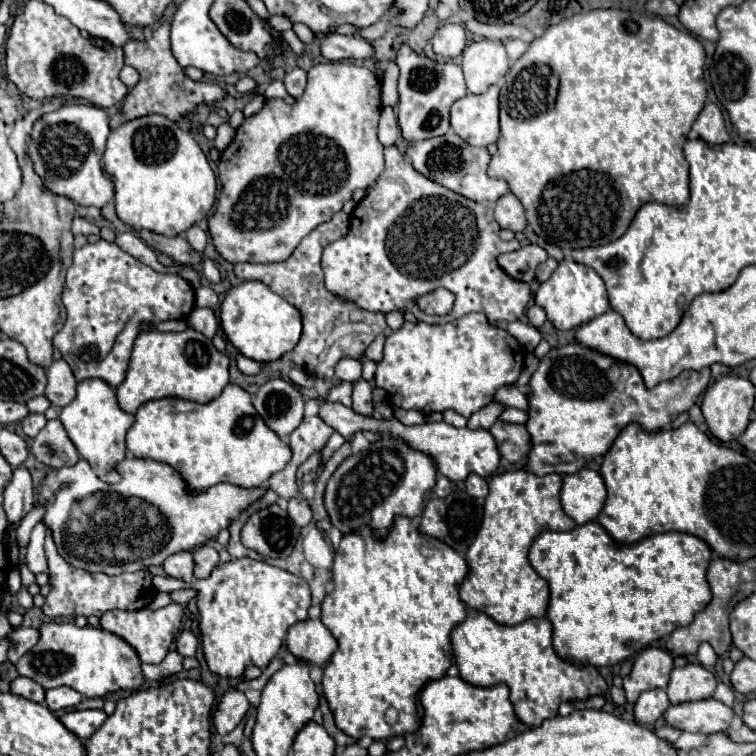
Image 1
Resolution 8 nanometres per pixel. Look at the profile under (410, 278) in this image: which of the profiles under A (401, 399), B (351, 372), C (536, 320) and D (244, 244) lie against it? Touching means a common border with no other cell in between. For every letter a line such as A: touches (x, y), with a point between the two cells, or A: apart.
A: touches (461, 317)
B: apart
C: touches (525, 310)
D: touches (382, 169)

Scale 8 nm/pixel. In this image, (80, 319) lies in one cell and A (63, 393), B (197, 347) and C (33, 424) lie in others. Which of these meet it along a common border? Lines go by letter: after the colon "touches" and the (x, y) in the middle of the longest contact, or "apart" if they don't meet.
A: touches (70, 368)
B: touches (130, 356)
C: apart

